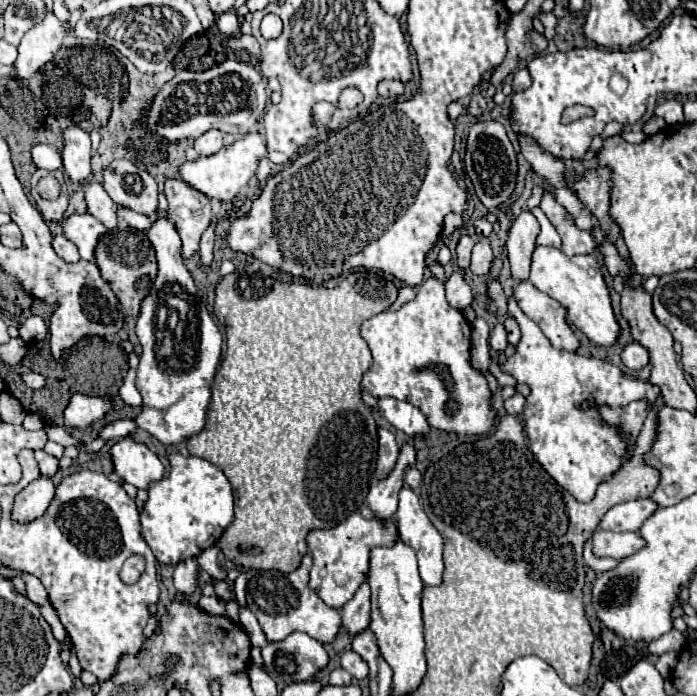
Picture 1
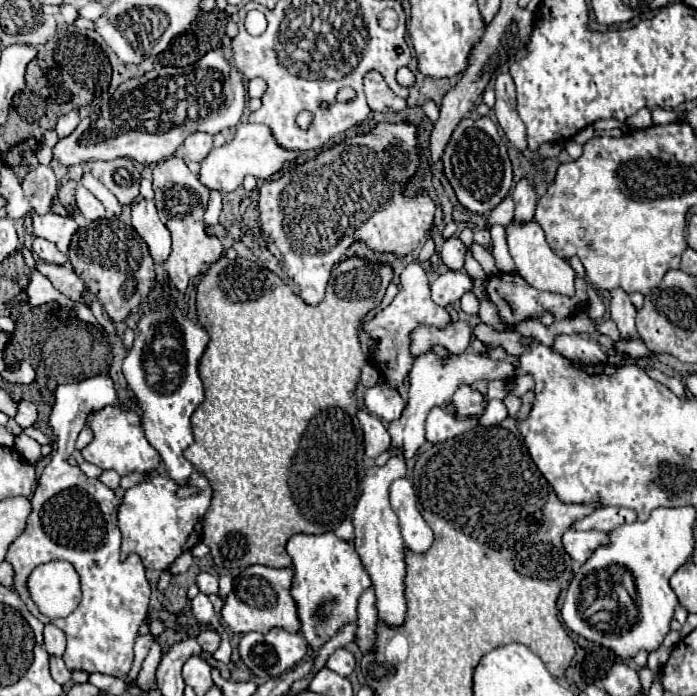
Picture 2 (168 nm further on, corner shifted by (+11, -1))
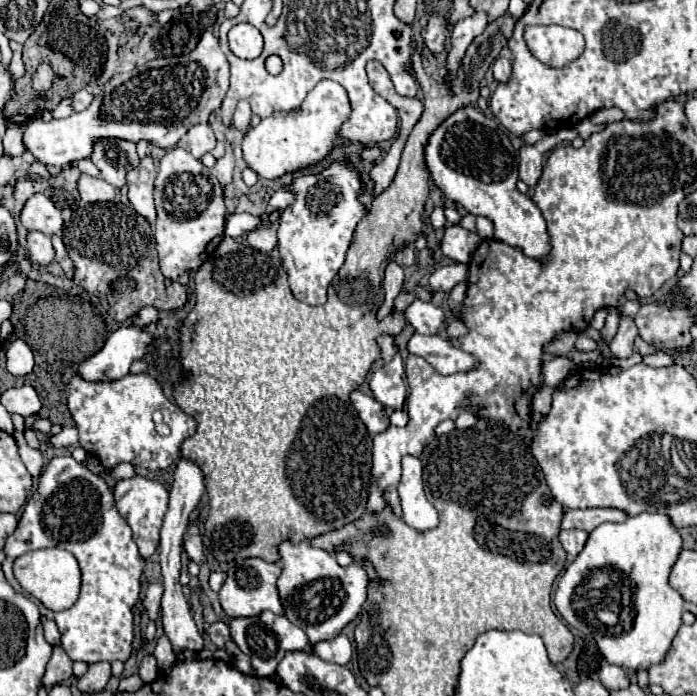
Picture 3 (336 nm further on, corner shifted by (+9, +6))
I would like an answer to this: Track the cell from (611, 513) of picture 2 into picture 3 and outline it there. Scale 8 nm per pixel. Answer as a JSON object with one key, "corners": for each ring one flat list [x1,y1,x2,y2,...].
{"corners":[[567,508,561,520,561,528,563,530,579,528,579,530,591,532,603,522,623,522,625,518,627,514,615,508,589,508,589,510,569,510]]}

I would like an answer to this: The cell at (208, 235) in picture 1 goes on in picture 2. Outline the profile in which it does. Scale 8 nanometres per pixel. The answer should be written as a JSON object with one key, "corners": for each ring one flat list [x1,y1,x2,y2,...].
{"corners":[[213,191,211,197,209,197,209,205,207,205,205,217,203,217,205,227,213,227,213,225,217,225,217,221,219,221,219,213,221,213,221,193,219,193,219,191]]}

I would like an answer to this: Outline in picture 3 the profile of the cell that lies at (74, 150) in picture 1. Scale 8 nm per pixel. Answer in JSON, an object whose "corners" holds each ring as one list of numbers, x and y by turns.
{"corners":[[83,88,83,90,79,90,79,92,77,92,73,98,75,98,75,102,73,102,75,112,81,112,81,110,85,110,85,108,91,104,93,94,91,94,87,88]]}

